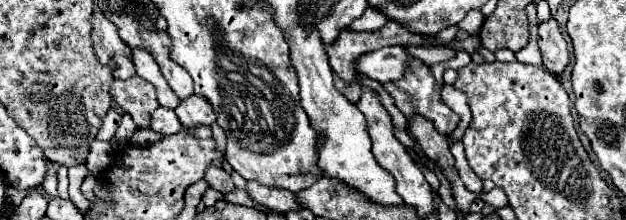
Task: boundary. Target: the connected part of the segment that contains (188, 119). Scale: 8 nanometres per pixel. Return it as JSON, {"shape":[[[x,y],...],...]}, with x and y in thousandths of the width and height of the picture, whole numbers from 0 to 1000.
{"shape":[[[304,432],[300,450],[291,450],[288,477],[281,486],[281,523],[294,577],[304,568],[335,568],[345,550],[345,523],[339,505],[339,477],[329,450],[319,450],[316,432]]]}

